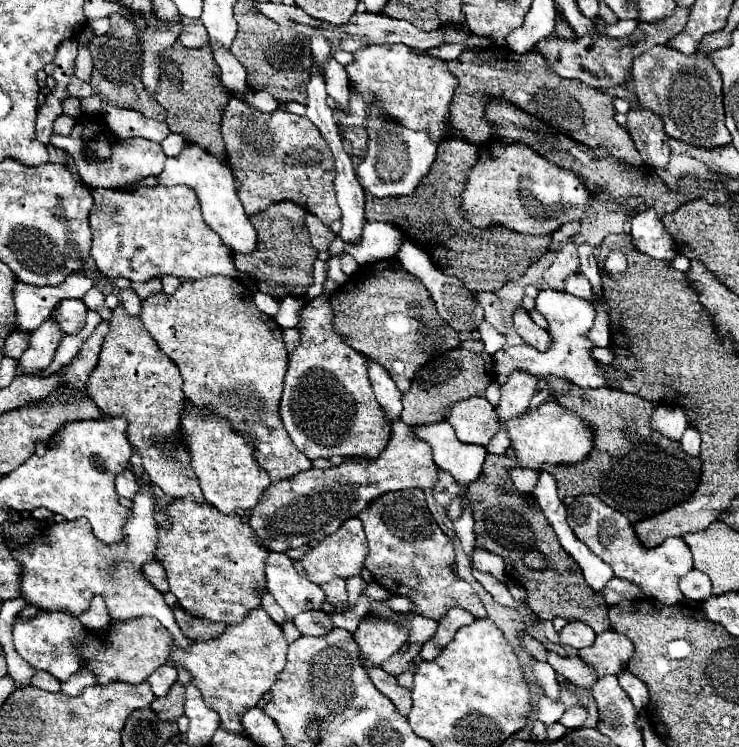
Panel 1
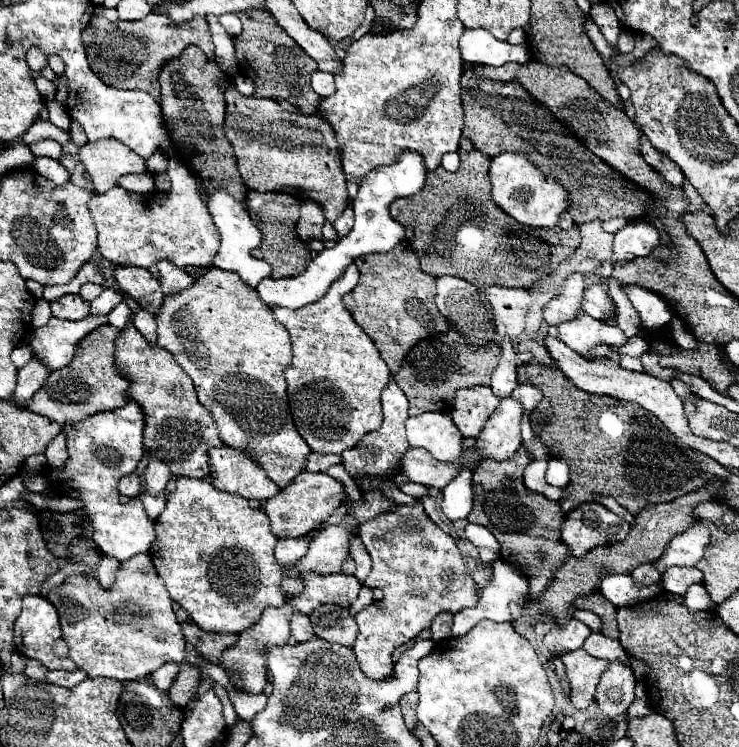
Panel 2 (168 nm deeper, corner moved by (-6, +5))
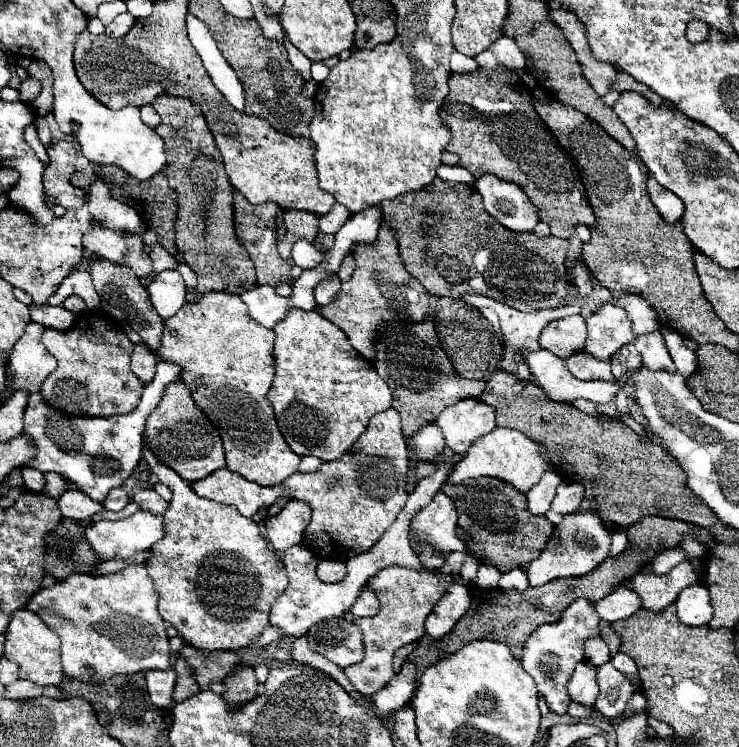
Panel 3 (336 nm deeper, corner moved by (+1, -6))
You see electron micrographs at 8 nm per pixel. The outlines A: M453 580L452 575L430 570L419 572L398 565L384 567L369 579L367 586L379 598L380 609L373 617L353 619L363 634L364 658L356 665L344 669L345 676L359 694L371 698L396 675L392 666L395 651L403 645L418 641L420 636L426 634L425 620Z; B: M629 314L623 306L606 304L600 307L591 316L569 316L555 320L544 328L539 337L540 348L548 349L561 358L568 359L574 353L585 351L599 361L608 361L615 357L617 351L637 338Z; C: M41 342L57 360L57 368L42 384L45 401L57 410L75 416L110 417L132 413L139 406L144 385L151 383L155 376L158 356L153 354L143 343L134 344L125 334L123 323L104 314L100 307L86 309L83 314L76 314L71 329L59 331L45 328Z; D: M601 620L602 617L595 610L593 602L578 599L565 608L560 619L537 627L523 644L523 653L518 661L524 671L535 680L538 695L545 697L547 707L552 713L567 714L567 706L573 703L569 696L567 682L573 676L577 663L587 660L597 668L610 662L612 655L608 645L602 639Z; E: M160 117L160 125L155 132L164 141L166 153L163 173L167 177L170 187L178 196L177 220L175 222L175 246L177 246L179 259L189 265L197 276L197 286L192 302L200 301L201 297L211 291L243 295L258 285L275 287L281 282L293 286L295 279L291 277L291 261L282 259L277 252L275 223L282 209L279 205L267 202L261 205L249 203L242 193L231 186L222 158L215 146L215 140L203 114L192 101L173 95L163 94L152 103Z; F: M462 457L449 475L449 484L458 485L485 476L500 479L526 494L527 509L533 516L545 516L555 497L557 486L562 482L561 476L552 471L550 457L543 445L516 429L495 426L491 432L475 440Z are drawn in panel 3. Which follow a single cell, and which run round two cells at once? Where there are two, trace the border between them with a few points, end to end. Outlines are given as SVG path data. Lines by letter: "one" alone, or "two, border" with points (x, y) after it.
A: one
B: two, border (586, 318), (586, 334), (584, 350)
C: two, border (135, 344), (130, 354), (129, 367), (143, 385)
D: two, border (601, 638), (592, 637), (583, 646), (583, 654), (586, 659)
E: two, border (234, 190), (232, 192), (234, 233), (254, 267), (255, 278), (258, 284)
F: two, border (551, 470), (548, 470), (526, 494)

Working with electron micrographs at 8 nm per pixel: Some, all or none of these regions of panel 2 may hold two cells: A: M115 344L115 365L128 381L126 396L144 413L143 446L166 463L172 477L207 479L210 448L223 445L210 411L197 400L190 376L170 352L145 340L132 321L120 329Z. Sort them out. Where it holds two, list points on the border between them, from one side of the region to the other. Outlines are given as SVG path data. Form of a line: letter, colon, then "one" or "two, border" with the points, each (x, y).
A: one

